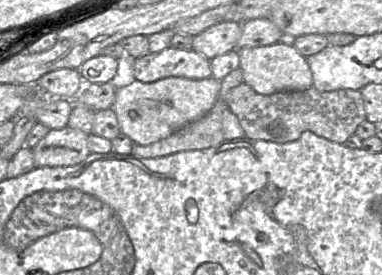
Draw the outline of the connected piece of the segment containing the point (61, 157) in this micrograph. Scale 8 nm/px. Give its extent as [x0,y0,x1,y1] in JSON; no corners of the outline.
[32,126,90,167]

